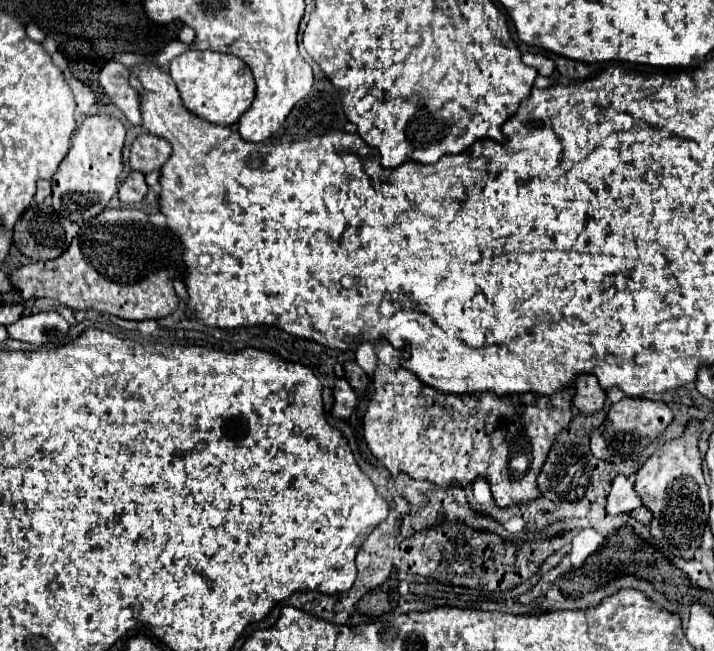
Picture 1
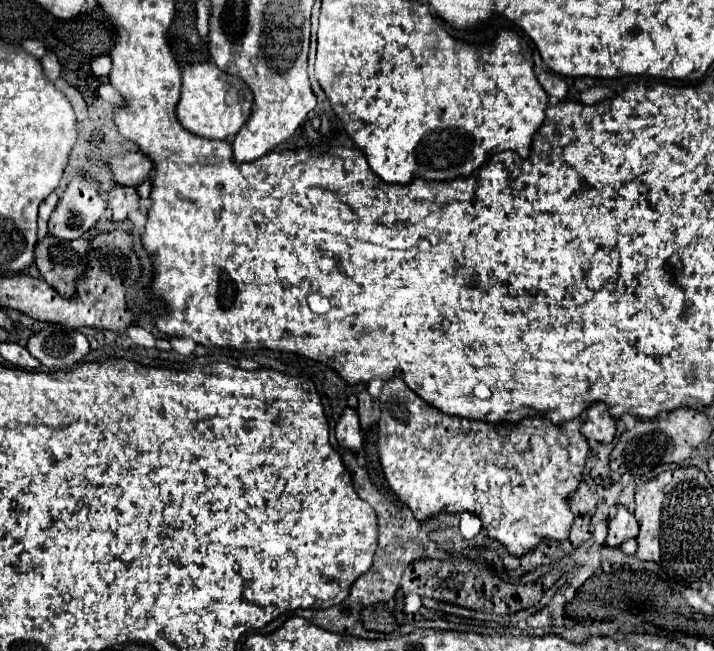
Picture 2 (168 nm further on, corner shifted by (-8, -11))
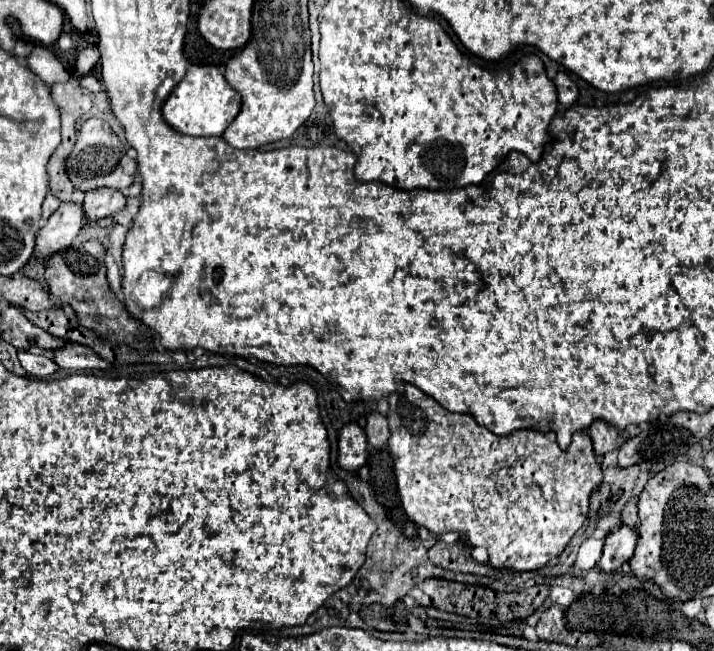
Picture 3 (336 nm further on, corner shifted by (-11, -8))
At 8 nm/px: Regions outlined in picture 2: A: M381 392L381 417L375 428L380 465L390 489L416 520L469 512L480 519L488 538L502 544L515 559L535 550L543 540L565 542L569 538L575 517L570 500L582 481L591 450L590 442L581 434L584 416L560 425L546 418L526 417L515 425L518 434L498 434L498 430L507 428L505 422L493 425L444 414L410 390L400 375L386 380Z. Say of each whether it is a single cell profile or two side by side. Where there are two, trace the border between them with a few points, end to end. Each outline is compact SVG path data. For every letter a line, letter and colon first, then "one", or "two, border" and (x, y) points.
A: one

